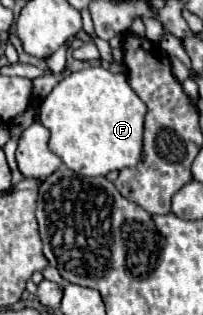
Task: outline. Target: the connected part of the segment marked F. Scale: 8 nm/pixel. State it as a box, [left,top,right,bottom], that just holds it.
[39,68,147,176]

